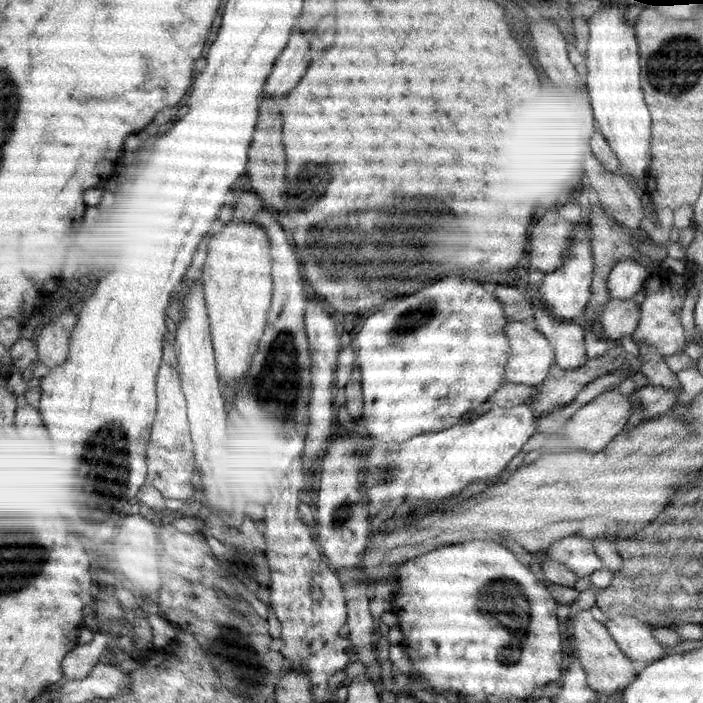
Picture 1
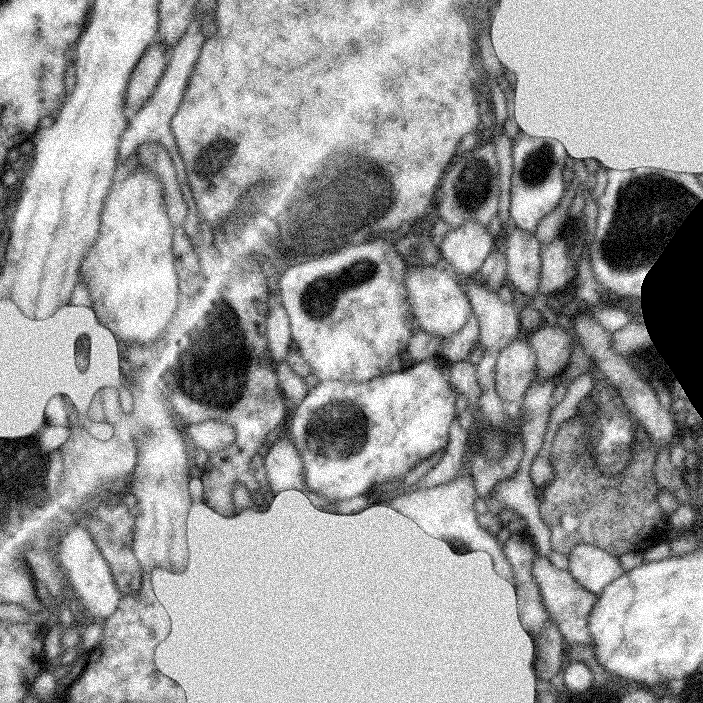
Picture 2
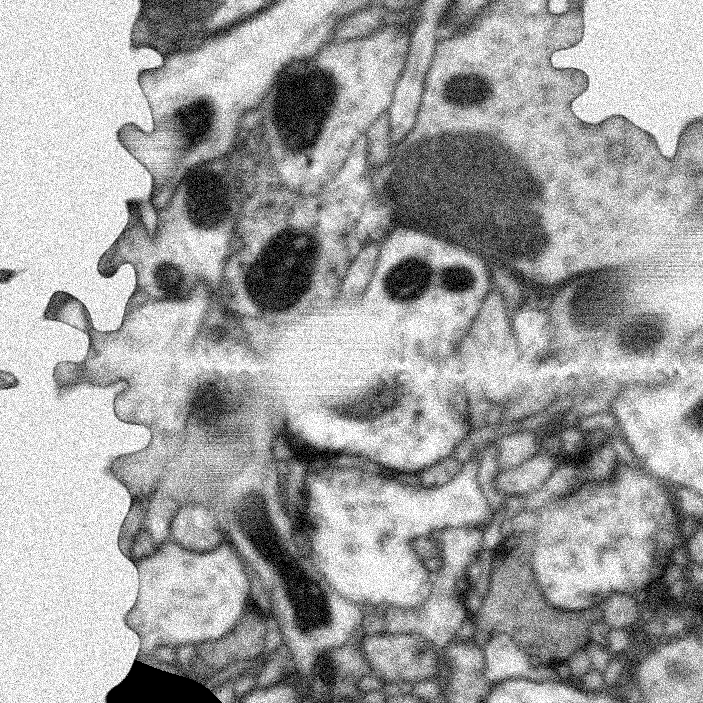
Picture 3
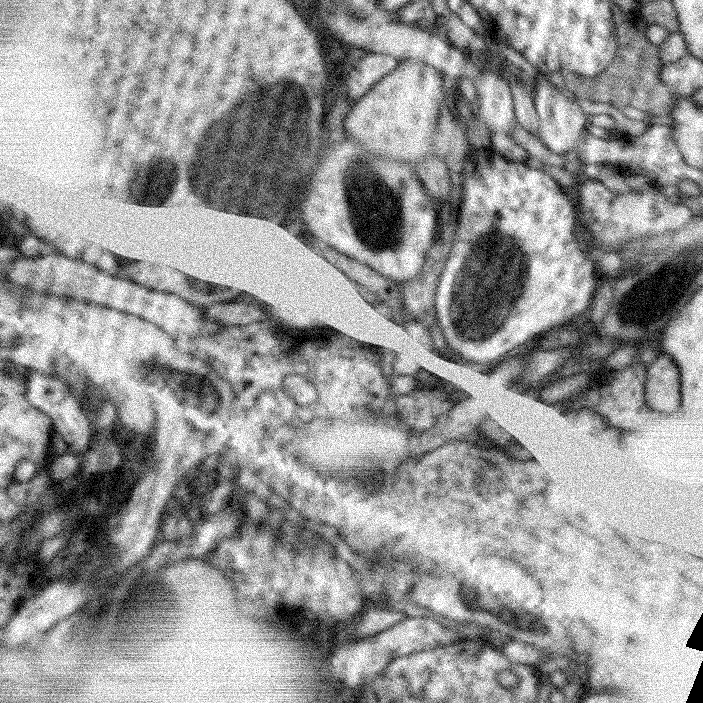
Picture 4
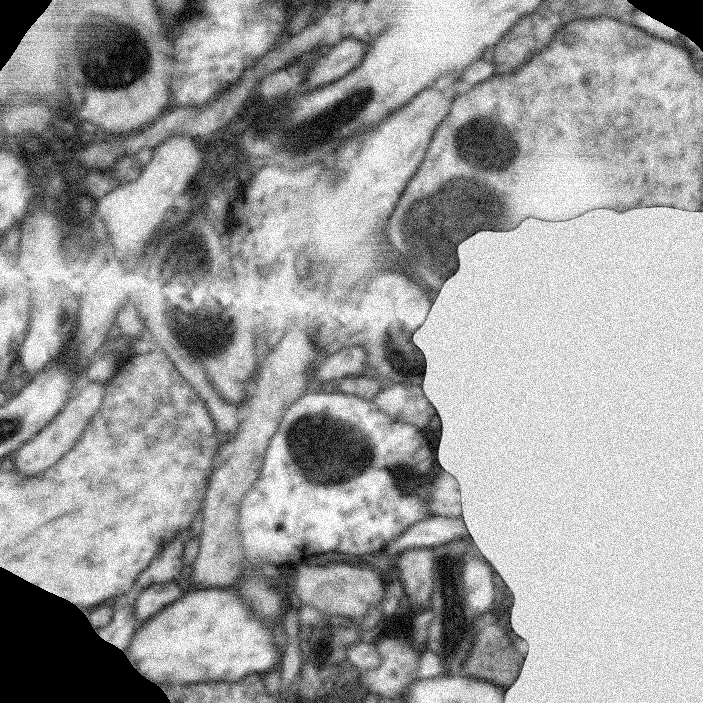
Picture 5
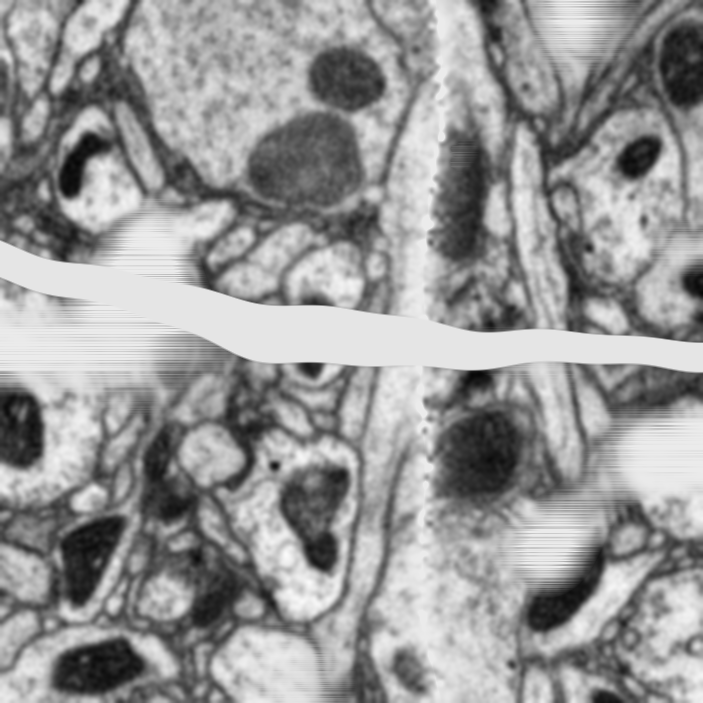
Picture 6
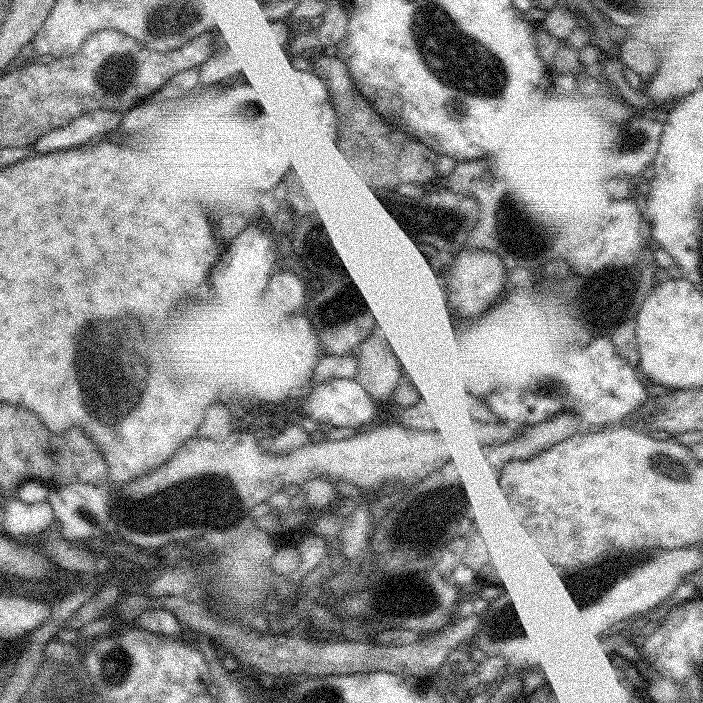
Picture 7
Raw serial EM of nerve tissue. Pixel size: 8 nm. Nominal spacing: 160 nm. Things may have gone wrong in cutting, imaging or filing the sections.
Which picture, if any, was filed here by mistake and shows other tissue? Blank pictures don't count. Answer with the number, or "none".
none

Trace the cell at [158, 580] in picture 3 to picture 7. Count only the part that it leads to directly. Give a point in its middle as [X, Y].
[682, 342]

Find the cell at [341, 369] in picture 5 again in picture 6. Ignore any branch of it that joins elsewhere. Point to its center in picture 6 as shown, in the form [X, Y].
[326, 400]

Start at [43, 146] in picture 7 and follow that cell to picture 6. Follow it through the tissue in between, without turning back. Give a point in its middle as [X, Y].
[83, 33]

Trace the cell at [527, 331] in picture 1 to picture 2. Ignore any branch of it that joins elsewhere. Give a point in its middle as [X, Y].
[442, 306]

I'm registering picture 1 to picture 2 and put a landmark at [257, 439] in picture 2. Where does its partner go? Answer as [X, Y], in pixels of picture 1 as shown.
[309, 493]

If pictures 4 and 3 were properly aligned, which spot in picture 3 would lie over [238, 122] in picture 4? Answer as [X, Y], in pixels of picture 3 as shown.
[517, 187]

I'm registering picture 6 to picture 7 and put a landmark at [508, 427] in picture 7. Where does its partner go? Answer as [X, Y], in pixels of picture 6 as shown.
[360, 490]

